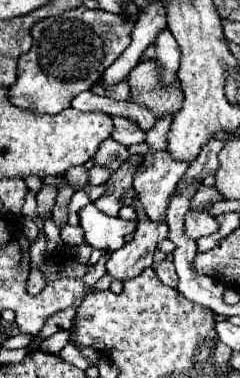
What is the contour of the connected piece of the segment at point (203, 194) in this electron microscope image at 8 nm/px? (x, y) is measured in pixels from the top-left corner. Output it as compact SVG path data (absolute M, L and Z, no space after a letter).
M200 186L200 190L196 192L194 196L194 204L190 210L200 210L202 204L208 204L208 202L218 202L222 200L222 196L218 196L218 192L214 192L214 188L208 186Z

